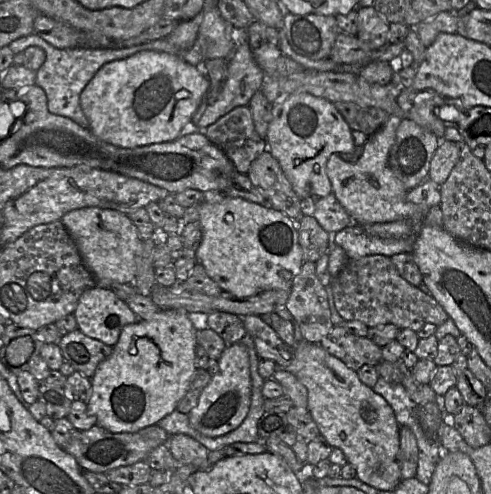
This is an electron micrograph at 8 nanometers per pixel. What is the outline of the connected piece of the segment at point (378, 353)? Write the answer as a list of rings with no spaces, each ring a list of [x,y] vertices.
[[[335,325],[319,345],[354,371],[364,365],[376,367],[383,360],[381,347],[367,336],[356,336],[339,325]]]

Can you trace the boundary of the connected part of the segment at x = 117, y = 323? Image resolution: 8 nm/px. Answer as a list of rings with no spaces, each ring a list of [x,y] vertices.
[[[103,286],[85,291],[73,315],[83,334],[111,347],[117,344],[125,326],[141,320],[125,301]]]

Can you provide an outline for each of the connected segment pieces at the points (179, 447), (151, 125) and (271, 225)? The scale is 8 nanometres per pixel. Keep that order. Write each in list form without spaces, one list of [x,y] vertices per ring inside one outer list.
[[[171,435],[166,444],[179,465],[190,465],[197,470],[213,466],[208,461],[209,450],[188,435]]]
[[[141,51],[103,65],[82,91],[80,106],[98,139],[121,148],[137,148],[178,139],[209,85],[201,69],[177,56]]]
[[[206,195],[206,198],[202,201],[199,217],[202,230],[202,240],[195,254],[197,263],[200,263],[205,268],[208,276],[214,280],[224,292],[228,292],[236,297],[252,297],[265,291],[276,289],[290,290],[296,278],[300,274],[301,267],[303,265],[303,253],[299,244],[297,223],[295,223],[294,220],[290,219],[281,211],[275,210],[271,207],[264,207],[260,204],[249,202],[241,198],[224,196],[219,196],[214,199],[212,198],[213,197],[210,197],[210,195]]]

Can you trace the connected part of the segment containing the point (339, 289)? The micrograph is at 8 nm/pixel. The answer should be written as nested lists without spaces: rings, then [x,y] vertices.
[[[384,255],[349,260],[340,274],[332,278],[330,286],[335,307],[343,319],[361,321],[369,328],[394,324],[400,330],[411,329],[416,332],[425,324],[438,326],[449,319],[448,314],[429,293],[403,279],[390,258]]]

